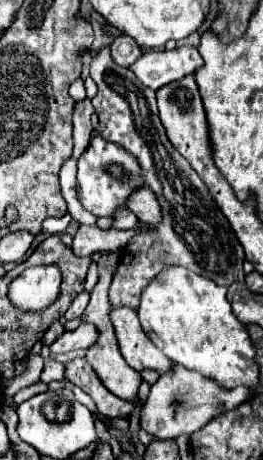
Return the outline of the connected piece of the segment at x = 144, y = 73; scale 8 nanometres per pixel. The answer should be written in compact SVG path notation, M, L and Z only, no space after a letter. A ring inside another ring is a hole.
M182 45L172 51L148 51L130 69L150 89L160 89L172 81L178 81L204 65L196 47Z

